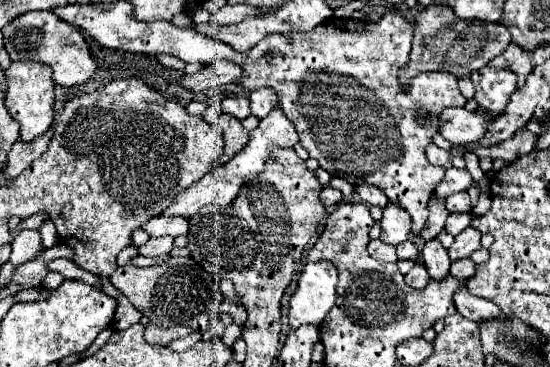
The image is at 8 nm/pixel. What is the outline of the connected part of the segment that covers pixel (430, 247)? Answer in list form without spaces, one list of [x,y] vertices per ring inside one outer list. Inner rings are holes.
[[[439,239],[425,241],[421,257],[423,257],[423,265],[427,265],[427,273],[433,281],[441,281],[443,277],[449,275],[451,259],[449,259],[447,251],[441,247]]]

